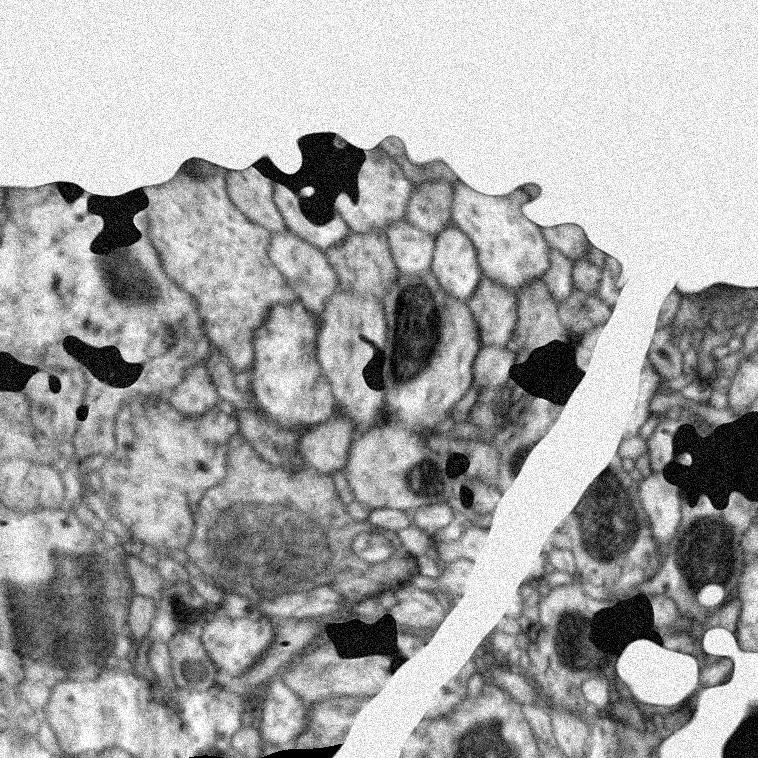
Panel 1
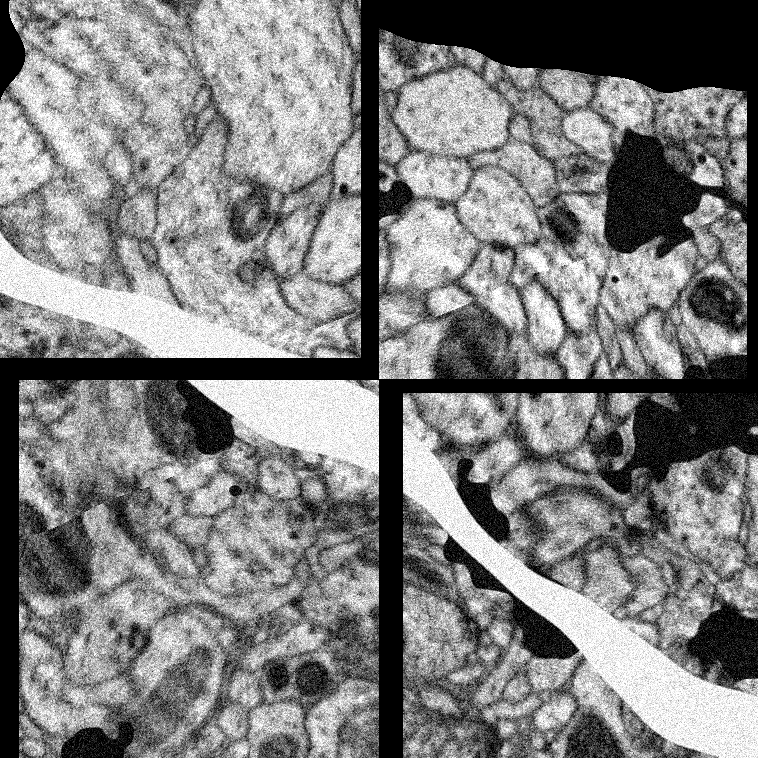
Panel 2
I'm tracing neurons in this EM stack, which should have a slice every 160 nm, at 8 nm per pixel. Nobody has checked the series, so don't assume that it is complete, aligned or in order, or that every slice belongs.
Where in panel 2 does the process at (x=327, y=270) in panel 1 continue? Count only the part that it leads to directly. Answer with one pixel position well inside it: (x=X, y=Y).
(x=324, y=301)

